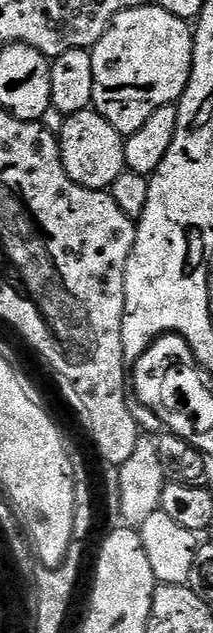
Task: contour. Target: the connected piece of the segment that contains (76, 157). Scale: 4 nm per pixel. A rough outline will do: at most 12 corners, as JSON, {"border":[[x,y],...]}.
{"border":[[93,108],[60,130],[62,163],[109,191],[126,169],[123,135]]}

